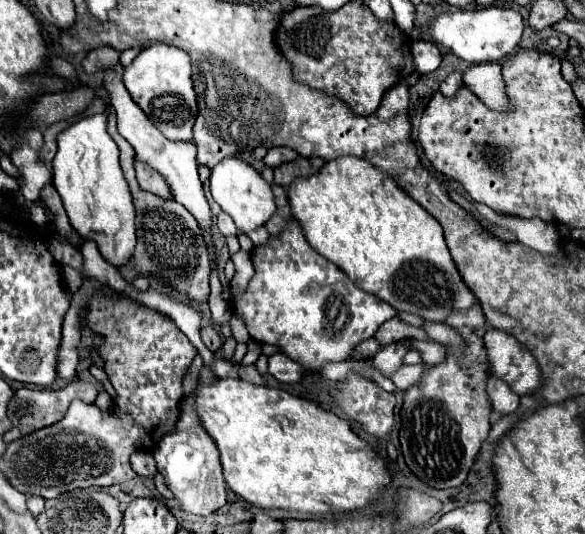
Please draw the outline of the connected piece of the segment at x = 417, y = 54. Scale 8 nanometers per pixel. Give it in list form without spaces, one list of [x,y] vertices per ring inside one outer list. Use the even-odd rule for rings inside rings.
[[[412,41],[412,59],[414,59],[414,69],[416,73],[432,73],[438,69],[442,55],[436,45],[430,41]]]

